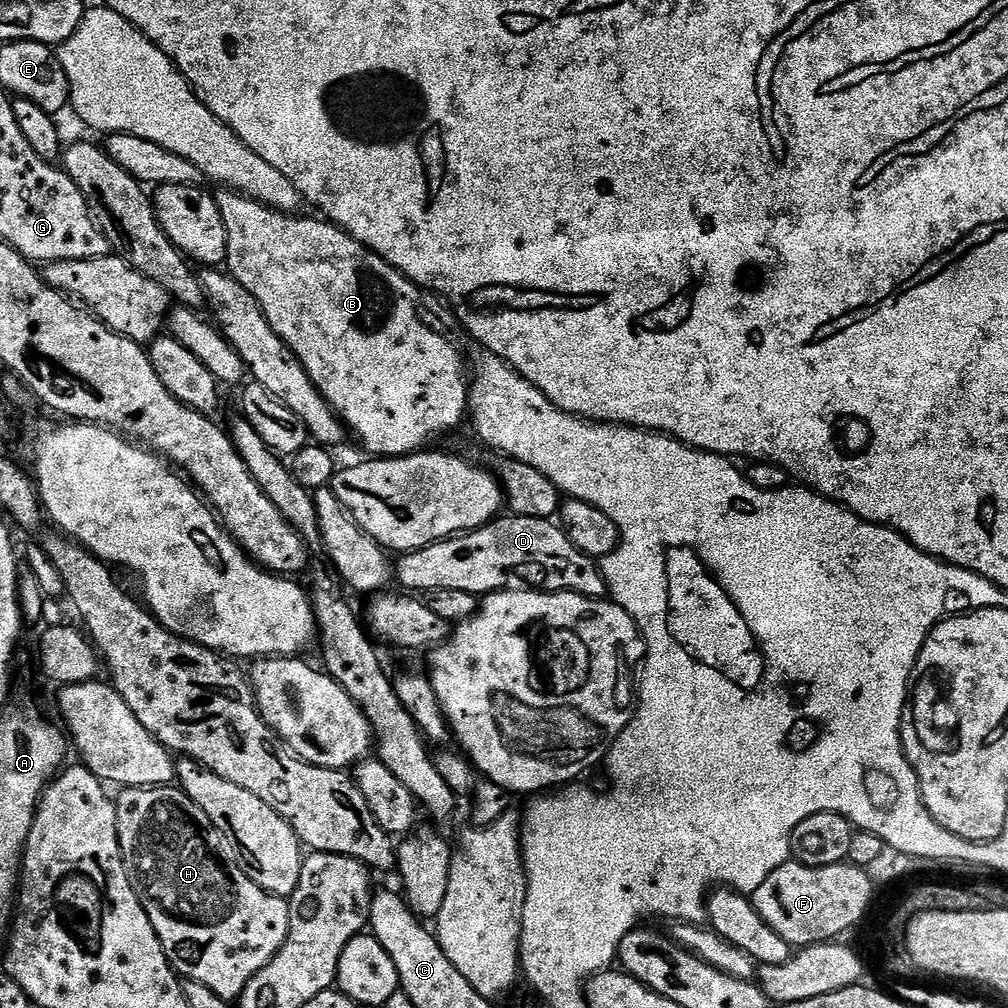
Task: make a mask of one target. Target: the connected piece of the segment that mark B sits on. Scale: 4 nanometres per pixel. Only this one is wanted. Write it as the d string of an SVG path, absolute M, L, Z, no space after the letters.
M235 190L221 191L221 196L215 197L216 205L220 208L222 222L226 226L226 238L228 239L228 259L226 268L230 275L241 284L247 292L256 299L257 306L262 314L270 322L270 326L284 339L284 345L300 359L300 364L308 371L308 377L312 379L329 408L340 417L346 425L347 431L352 432L364 443L364 448L376 458L391 458L394 456L407 456L421 451L431 442L435 436L443 432L452 432L460 423L465 423L469 415L468 394L470 391L469 373L464 373L464 360L460 352L444 336L431 332L422 321L416 317L416 300L418 289L411 280L404 277L403 272L393 270L377 252L369 252L367 248L354 239L348 232L337 228L335 224L324 218L311 220L301 214L289 214L277 212L269 208L267 204L259 200L251 200L249 196L242 196Z

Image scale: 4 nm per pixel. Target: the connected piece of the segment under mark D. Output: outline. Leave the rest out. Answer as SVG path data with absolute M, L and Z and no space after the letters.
M504 514L491 524L475 532L465 532L453 536L451 540L440 540L418 551L401 555L396 562L394 574L397 580L410 592L430 592L445 588L446 590L464 590L475 594L500 592L499 583L503 580L509 582L523 582L527 586L538 585L540 591L577 592L580 596L604 598L609 595L608 583L604 580L601 565L587 554L569 538L567 531L559 523L542 518L526 518Z

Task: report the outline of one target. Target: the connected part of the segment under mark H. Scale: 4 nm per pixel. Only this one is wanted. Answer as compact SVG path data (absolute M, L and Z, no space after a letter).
M161 786L158 788L124 788L121 791L116 805L116 829L120 839L120 852L124 855L124 865L128 871L128 877L132 883L133 890L138 894L154 930L164 947L166 958L172 963L173 969L184 980L193 980L202 986L206 986L214 994L218 994L222 999L235 1002L251 985L252 979L258 970L262 970L278 954L278 950L286 942L288 937L288 927L290 926L290 914L288 913L288 900L283 896L272 896L266 890L262 890L242 870L235 862L230 862L222 855L220 835L212 828L212 823L202 814L199 806L193 802L189 796L176 786Z

